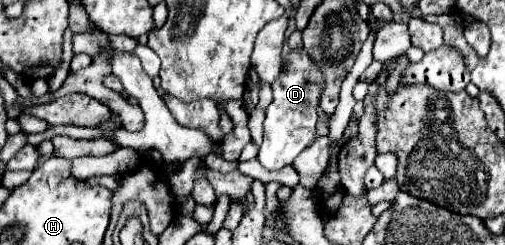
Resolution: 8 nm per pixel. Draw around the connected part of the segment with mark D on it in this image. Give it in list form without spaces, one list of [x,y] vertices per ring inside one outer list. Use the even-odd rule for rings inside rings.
[[[304,49],[290,51],[286,57],[286,69],[272,83],[272,89],[274,89],[274,101],[266,109],[264,141],[258,153],[260,165],[268,171],[276,171],[292,163],[300,155],[300,151],[316,139],[316,119],[318,119],[318,99],[322,91],[322,75]]]

